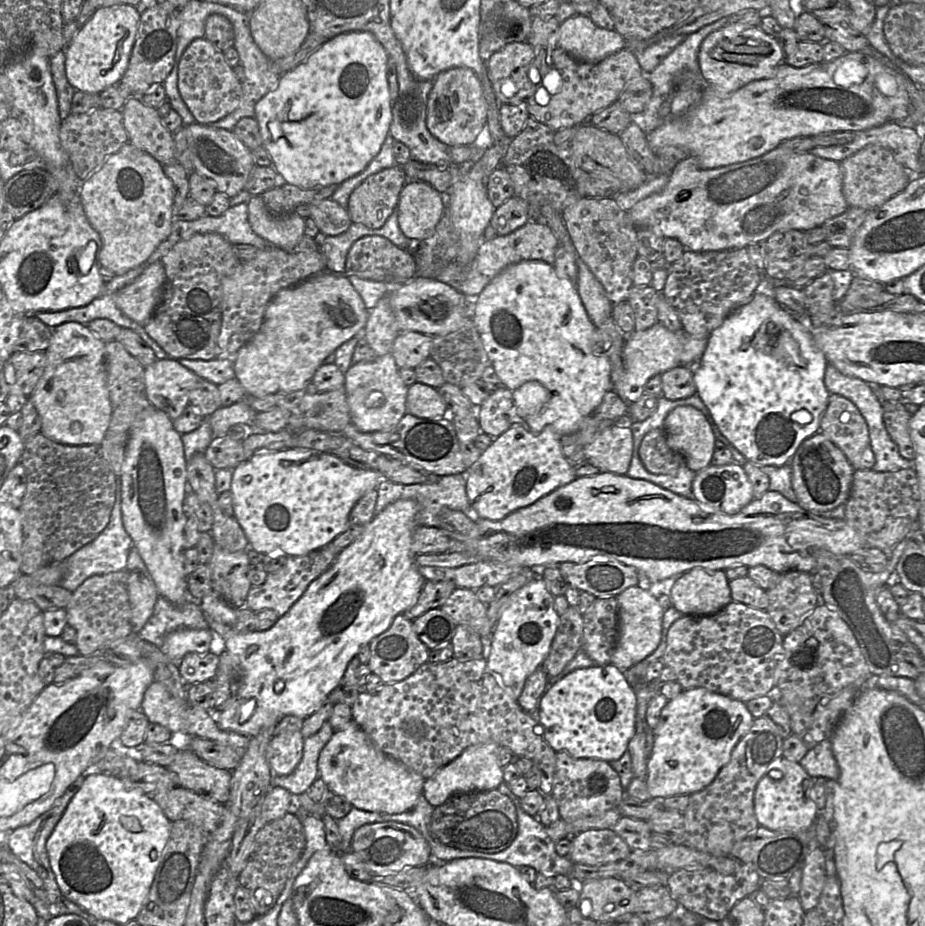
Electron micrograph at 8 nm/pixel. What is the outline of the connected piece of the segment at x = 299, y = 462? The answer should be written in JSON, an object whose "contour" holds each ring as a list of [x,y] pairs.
{"contour":[[[307,448],[282,449],[275,453],[255,454],[233,468],[230,492],[234,518],[241,526],[249,548],[269,555],[300,556],[333,541],[348,527],[349,514],[356,502],[381,481],[388,480],[377,470],[350,466],[326,452]]]}

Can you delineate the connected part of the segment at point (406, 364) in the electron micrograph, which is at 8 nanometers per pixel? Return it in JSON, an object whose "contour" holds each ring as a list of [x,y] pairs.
{"contour":[[[414,331],[400,332],[391,353],[399,368],[414,368],[430,357],[433,337]]]}

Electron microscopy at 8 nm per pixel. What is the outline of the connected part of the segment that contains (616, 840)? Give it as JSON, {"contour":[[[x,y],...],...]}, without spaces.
{"contour":[[[590,829],[573,836],[568,858],[573,864],[600,866],[625,859],[631,849],[611,829]]]}

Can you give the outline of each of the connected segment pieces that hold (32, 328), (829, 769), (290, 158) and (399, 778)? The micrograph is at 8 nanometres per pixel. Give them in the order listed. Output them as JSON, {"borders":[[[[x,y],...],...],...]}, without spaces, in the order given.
{"borders":[[[[26,315],[14,353],[45,352],[50,345],[52,329],[34,315]]],[[[832,734],[816,747],[809,749],[800,761],[800,765],[813,778],[823,777],[827,780],[838,780],[840,770],[833,754]]],[[[351,31],[326,40],[307,59],[280,76],[277,87],[264,95],[255,105],[255,119],[258,122],[262,146],[269,153],[272,166],[283,182],[302,188],[340,185],[345,180],[362,172],[379,153],[392,122],[392,100],[387,80],[388,54],[382,44],[371,32]]],[[[353,721],[343,730],[335,731],[331,739],[321,750],[318,759],[319,777],[328,789],[344,797],[357,809],[380,814],[399,814],[410,810],[421,793],[425,779],[378,748],[367,734]]]]}

